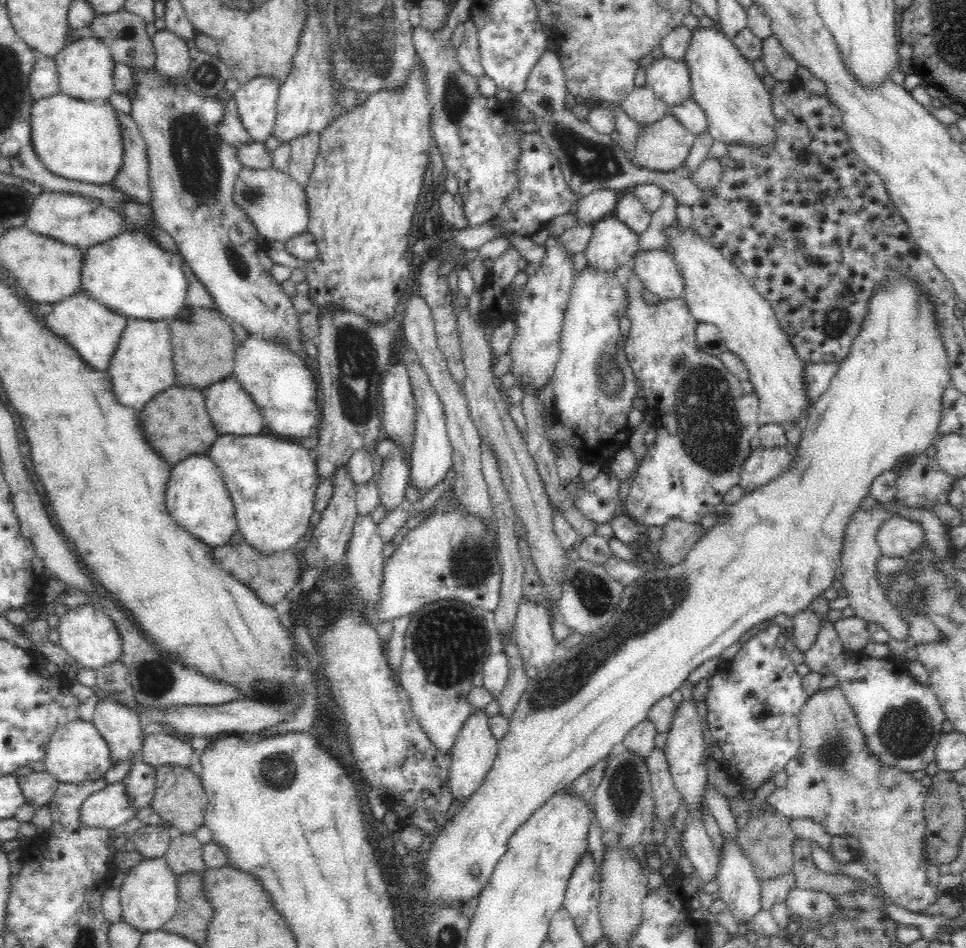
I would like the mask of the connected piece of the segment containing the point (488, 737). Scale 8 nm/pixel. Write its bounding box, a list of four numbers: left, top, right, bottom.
[448,708,498,802]

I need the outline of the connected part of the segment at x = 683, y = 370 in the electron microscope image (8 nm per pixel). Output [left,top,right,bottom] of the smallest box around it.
[615,261,761,529]

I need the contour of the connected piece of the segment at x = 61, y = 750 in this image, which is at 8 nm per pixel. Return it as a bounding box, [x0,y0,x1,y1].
[43,719,113,783]

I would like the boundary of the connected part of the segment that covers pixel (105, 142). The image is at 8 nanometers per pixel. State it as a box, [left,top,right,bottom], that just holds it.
[32,94,124,185]

